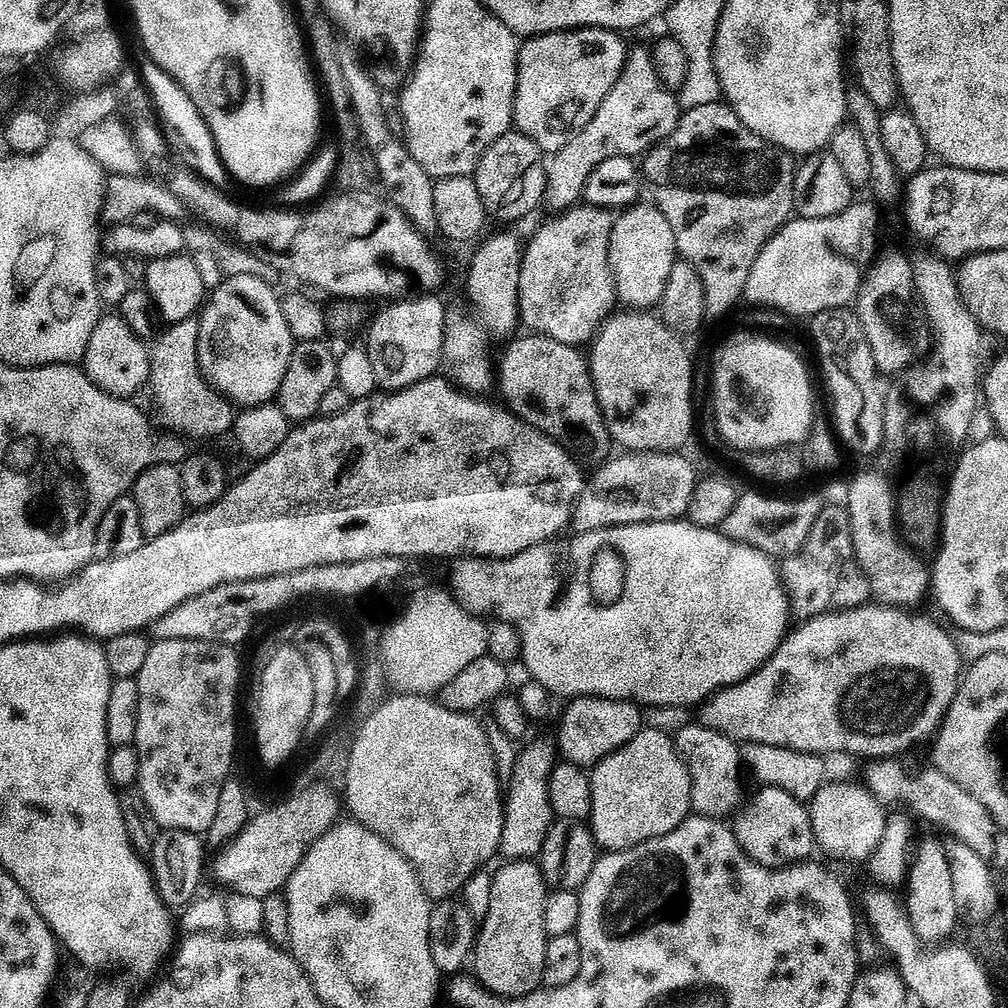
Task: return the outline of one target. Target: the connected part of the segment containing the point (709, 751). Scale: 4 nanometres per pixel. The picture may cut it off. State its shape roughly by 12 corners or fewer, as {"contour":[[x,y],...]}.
{"contour":[[699,722],[675,733],[692,812],[745,803],[741,745]]}

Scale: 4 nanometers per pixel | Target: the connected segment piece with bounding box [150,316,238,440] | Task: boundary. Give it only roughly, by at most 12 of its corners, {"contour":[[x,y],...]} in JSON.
{"contour":[[196,316],[150,348],[160,420],[188,436],[224,436],[237,409],[200,366]]}

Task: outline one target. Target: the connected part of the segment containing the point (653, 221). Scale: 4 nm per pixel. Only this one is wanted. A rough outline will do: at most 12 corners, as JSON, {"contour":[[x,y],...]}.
{"contour":[[655,206],[615,217],[610,270],[621,305],[659,305],[678,253]]}

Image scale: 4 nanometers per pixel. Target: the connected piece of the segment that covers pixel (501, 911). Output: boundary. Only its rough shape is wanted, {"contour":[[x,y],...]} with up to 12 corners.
{"contour":[[536,862],[492,880],[475,979],[517,1000],[544,983],[550,885]]}

